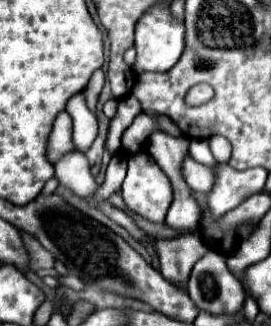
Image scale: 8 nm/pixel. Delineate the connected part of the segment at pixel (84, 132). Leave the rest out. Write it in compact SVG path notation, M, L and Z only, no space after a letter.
M76 93L74 97L70 97L70 101L66 103L66 111L70 113L70 117L74 121L74 133L72 133L74 149L84 153L90 149L90 145L98 133L96 115L92 111L88 111L82 93Z

